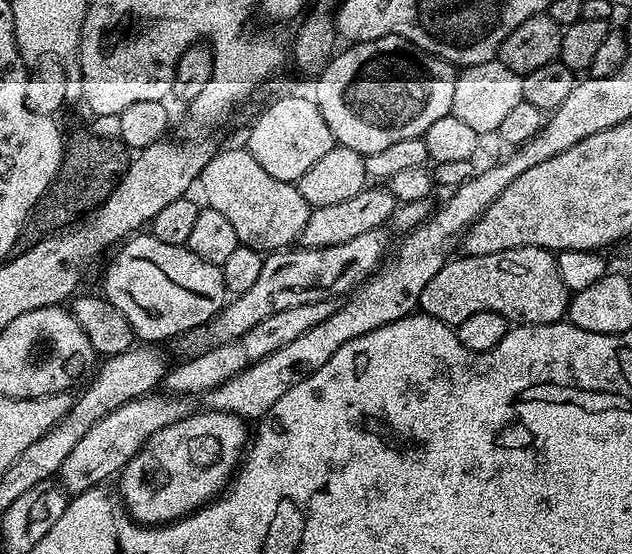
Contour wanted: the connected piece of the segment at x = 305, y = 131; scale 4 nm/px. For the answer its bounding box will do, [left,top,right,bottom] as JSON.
[246,96,333,183]

